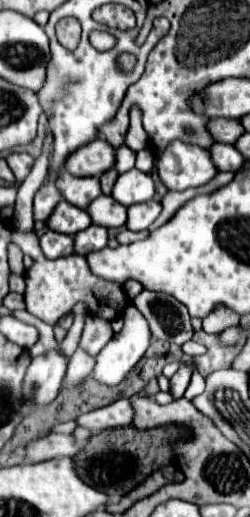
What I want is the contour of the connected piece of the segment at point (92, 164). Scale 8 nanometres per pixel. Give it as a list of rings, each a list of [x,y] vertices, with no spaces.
[[[96,139],[76,153],[72,153],[66,161],[66,171],[76,177],[100,177],[116,163],[116,149],[106,143],[106,139]]]

